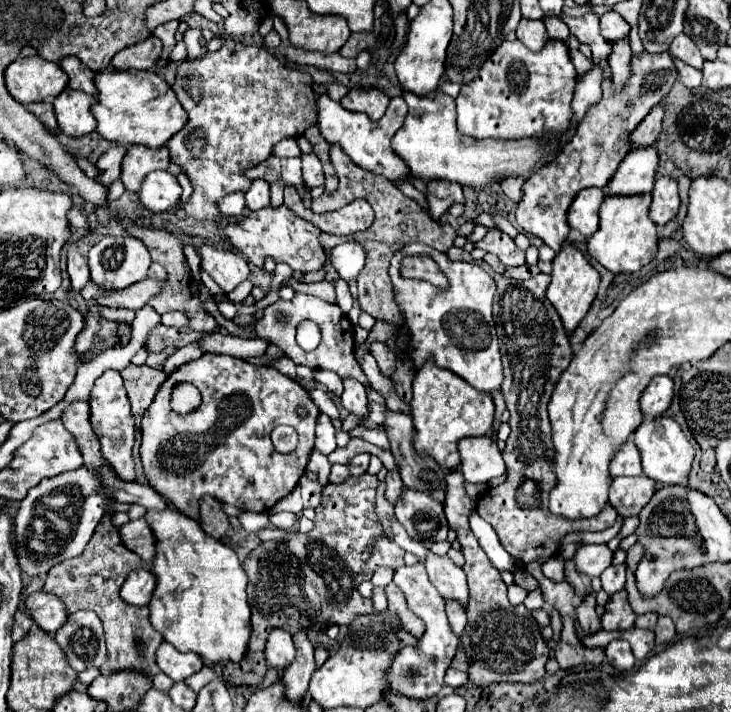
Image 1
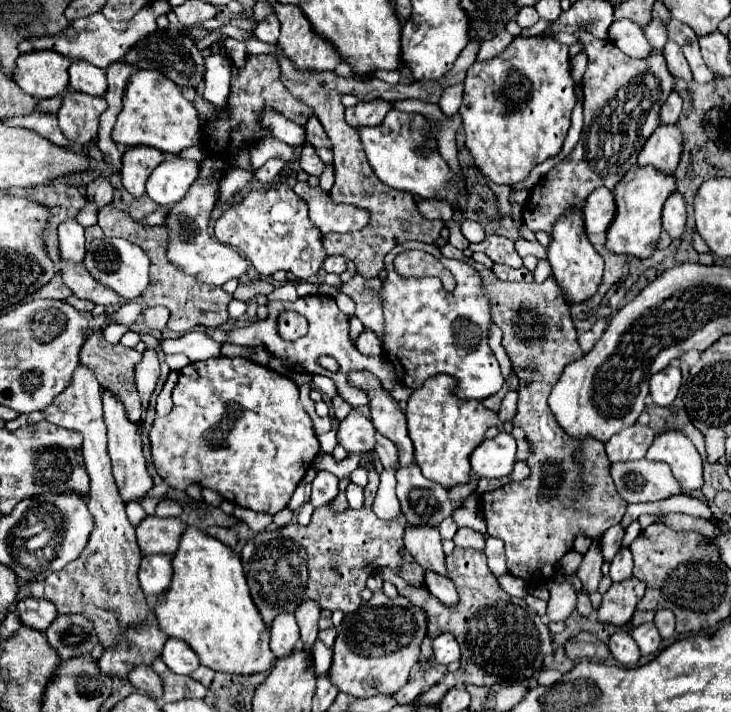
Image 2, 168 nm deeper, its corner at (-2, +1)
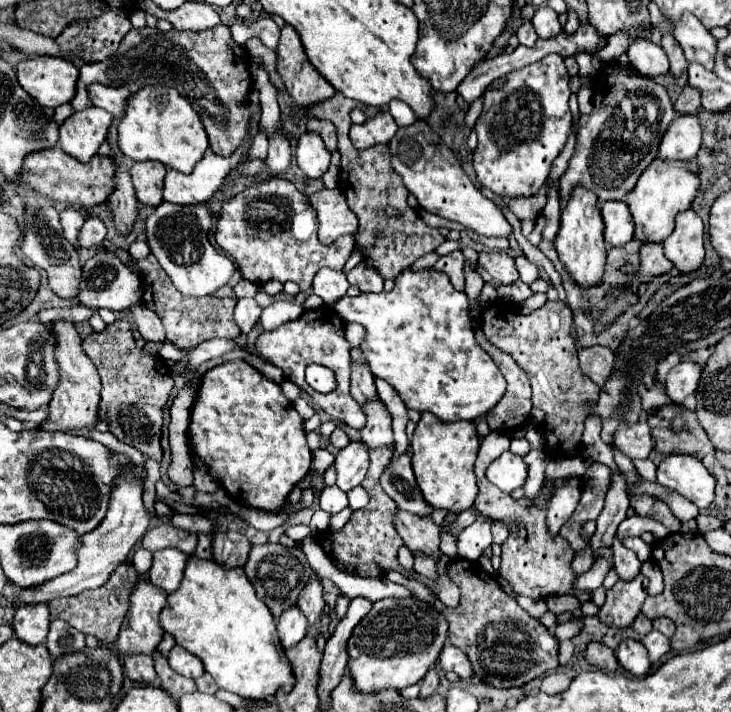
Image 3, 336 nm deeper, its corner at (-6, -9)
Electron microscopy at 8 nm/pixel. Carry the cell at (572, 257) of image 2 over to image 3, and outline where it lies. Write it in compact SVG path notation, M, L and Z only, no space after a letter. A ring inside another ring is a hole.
M574 190L570 196L570 202L566 210L562 210L560 218L560 230L556 234L556 252L572 280L580 288L594 288L602 282L604 276L604 266L606 266L606 248L604 248L604 238L602 238L602 216L600 208L596 206L598 198L590 194L588 190Z

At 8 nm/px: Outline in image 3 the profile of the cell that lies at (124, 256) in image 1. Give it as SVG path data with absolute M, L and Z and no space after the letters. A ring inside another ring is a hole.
M104 250L94 254L86 264L82 272L82 282L80 282L80 294L78 302L88 306L88 308L108 308L108 310L126 310L142 300L142 280L136 272L132 272L114 252Z

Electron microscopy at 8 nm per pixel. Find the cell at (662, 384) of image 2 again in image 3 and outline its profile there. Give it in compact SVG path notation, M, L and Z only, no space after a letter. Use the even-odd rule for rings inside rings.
M682 360L666 376L666 394L674 404L682 404L688 394L692 394L700 380L700 366L688 360Z

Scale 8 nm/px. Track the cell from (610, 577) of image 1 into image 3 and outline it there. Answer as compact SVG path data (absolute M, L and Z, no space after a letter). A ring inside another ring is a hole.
M614 540L612 548L614 548L614 568L620 576L620 580L630 582L632 578L636 578L640 574L640 562L636 558L636 552L628 550L618 540Z

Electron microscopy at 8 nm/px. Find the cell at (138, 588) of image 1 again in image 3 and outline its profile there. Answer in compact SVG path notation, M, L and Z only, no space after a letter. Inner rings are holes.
M164 548L164 550L154 552L154 564L148 572L148 580L154 586L162 588L164 592L172 594L182 582L186 560L188 556L174 548Z

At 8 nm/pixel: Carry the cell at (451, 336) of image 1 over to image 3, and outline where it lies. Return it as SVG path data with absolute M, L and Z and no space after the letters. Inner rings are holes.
M406 268L396 276L394 288L390 292L362 292L354 298L344 296L332 302L330 308L346 322L358 322L368 330L362 350L368 356L372 372L386 380L408 408L418 412L434 412L444 422L478 420L492 406L496 406L506 392L506 380L502 372L474 338L468 296L452 286L448 274L442 274L434 268Z

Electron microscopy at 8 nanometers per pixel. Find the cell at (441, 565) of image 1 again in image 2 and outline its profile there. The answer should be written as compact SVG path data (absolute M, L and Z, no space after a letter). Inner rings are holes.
M406 524L404 528L404 548L412 554L412 558L426 570L434 570L446 576L444 552L440 544L438 528L414 528Z

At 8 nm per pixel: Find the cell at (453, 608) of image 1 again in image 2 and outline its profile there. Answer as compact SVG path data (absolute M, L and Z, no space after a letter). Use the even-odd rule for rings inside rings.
M424 572L424 578L426 578L426 588L442 604L456 604L458 602L458 594L456 594L456 588L454 588L454 584L452 584L450 578L438 576L436 572Z

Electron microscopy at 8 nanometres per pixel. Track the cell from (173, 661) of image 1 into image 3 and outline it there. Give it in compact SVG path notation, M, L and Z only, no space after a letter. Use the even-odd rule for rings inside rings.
M174 646L170 650L168 664L170 664L170 668L176 674L180 674L184 678L192 678L194 680L194 678L198 678L198 676L204 674L204 664L194 654L190 654L188 650L184 650L182 646Z

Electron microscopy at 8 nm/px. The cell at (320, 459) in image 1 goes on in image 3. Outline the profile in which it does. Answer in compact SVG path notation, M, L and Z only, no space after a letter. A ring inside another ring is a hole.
M324 486L318 500L320 500L320 508L330 512L330 514L336 514L336 512L340 512L340 510L344 510L348 506L346 492L338 490L338 486Z

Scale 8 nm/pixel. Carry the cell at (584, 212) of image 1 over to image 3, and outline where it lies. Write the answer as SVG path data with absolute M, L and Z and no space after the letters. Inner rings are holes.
M604 202L602 220L604 220L604 240L610 246L624 246L626 242L632 240L634 220L630 218L626 202Z

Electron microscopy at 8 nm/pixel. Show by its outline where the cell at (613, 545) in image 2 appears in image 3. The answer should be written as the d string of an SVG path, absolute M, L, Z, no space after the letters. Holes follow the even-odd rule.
M634 514L634 516L626 518L626 520L622 520L622 524L618 526L616 536L618 536L618 540L622 542L624 538L630 538L630 536L640 538L644 532L652 532L656 540L662 540L662 538L666 538L666 534L668 534L668 530L666 530L660 522L648 520L648 518L642 518L642 516L636 516L636 514Z

